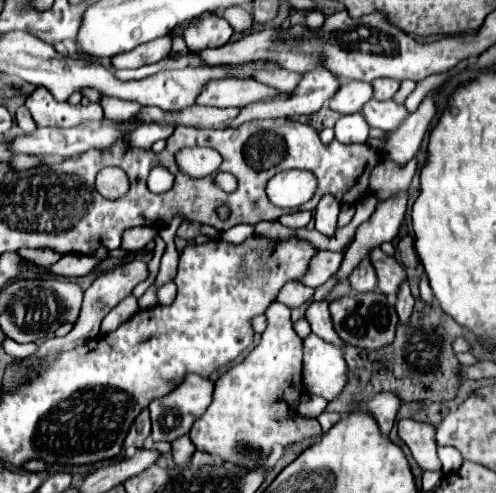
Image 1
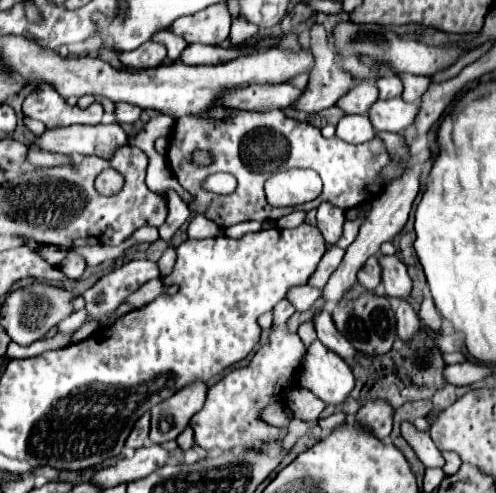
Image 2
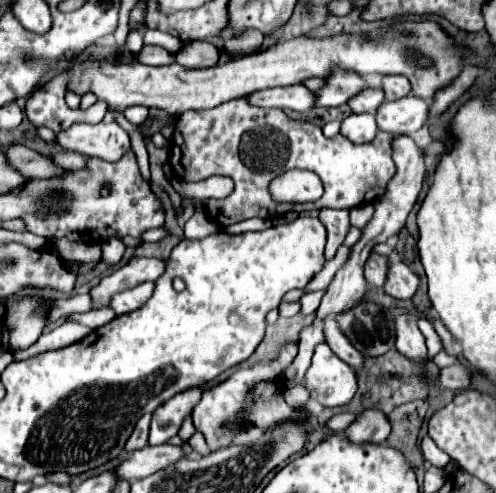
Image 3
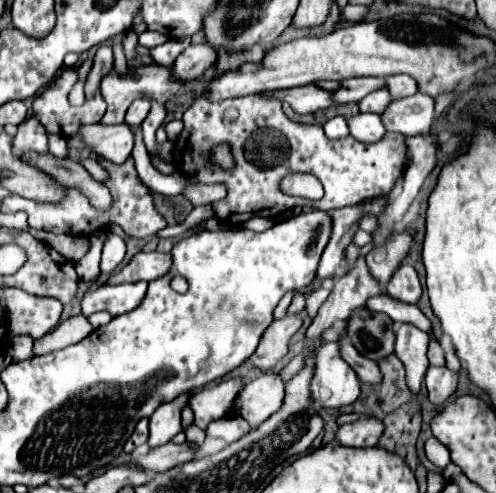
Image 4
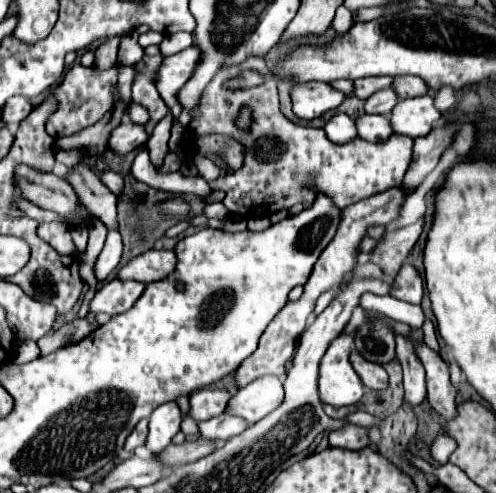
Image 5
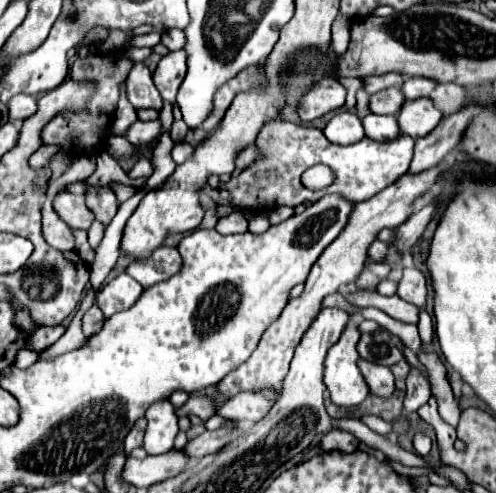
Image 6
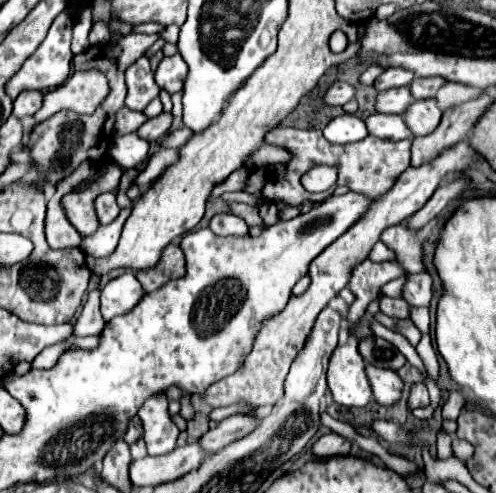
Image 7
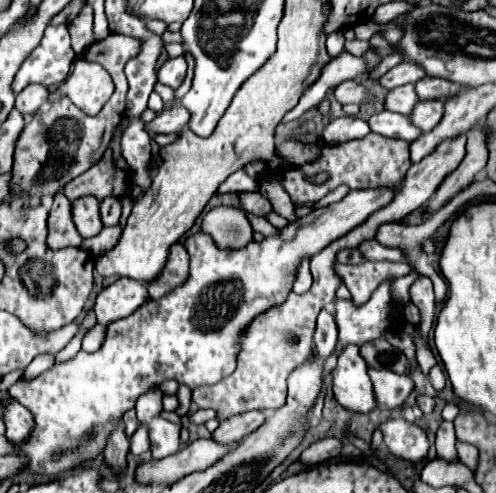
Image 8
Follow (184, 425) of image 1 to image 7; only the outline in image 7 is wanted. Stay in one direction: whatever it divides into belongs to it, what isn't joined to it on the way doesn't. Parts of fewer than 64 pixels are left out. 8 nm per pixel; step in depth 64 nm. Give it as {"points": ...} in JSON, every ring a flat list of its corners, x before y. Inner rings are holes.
{"points":[[156,394,144,402,138,412,144,426,144,442,150,456,168,454,176,448,178,428,172,422,168,412,168,398,164,394]]}

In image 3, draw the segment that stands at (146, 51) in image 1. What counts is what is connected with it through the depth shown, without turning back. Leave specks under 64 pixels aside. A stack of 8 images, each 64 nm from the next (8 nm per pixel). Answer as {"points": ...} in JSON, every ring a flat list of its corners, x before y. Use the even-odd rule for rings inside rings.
{"points":[[142,46,142,50,132,56,140,64,148,64,148,66,166,66,166,64,172,64,174,60,174,56,170,56,170,52,164,50,162,46]]}

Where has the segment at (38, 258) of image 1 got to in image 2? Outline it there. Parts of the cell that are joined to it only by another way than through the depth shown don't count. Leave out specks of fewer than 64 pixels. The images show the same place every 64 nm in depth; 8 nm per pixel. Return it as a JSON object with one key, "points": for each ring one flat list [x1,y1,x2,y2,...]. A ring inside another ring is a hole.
{"points":[[45,245,44,247,39,248,39,250,36,249,33,251,53,266,58,266,67,254,67,250,64,250,64,248,59,249,52,245]]}

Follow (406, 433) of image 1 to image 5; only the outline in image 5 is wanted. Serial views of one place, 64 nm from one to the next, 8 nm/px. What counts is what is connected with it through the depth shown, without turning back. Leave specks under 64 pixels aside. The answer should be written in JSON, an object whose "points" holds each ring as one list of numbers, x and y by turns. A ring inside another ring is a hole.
{"points":[[436,436,436,440,432,442,432,452,434,452,434,458,436,462,444,464,448,460,448,456,454,452,456,448,456,442,450,440,450,438,444,438,444,436]]}

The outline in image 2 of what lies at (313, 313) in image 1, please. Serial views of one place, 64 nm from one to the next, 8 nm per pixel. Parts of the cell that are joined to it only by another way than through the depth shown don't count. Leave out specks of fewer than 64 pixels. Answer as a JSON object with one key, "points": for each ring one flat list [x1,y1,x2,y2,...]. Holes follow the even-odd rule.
{"points":[[326,308,318,310,312,318,314,322,314,328,316,328,316,336,320,338,320,342,334,350,336,354,340,354,342,358,352,358,356,354,356,350,352,348,352,344,348,344,348,340,344,340,344,336,340,336,340,332,336,330,334,322,332,322,332,316]]}

